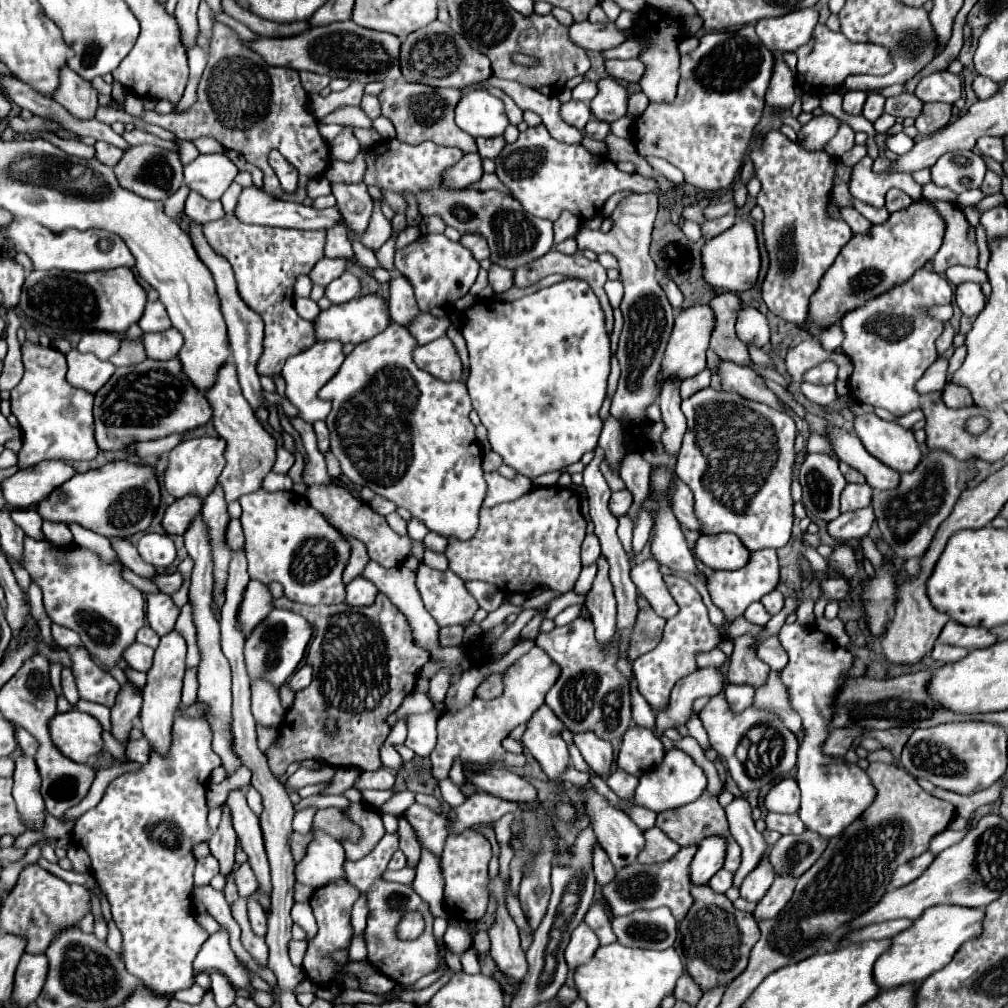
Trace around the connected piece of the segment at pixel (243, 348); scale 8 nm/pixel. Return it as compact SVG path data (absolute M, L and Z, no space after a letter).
M190 221L190 229L188 229L188 235L194 243L194 249L198 253L198 257L202 259L202 263L210 269L214 281L216 281L216 291L220 295L220 303L222 303L222 313L224 313L224 319L226 319L226 325L228 325L228 339L230 339L230 347L232 347L232 361L238 369L238 379L240 379L240 387L242 387L242 393L246 397L246 401L256 409L262 403L262 397L260 397L260 381L258 381L258 373L256 373L256 363L258 363L258 357L262 355L262 349L264 349L264 323L262 319L258 317L258 313L250 311L248 305L242 301L242 297L238 295L238 289L236 289L236 279L234 279L234 271L230 267L230 263L220 255L216 253L210 243L206 241L200 225L196 221Z

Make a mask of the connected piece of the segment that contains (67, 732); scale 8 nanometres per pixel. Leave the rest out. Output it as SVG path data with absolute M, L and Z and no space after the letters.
M78 709L56 713L50 719L48 729L58 751L76 763L88 763L104 747L98 721Z

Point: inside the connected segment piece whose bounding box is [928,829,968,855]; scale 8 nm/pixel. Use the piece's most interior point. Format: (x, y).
(943, 840)

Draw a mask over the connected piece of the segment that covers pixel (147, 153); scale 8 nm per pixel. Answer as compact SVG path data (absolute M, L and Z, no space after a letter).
M140 145L140 147L130 147L122 161L114 167L118 183L144 197L144 199L154 199L154 201L164 201L170 195L174 195L180 185L182 185L182 165L178 159L178 153L166 153L166 149L154 149L154 145Z

